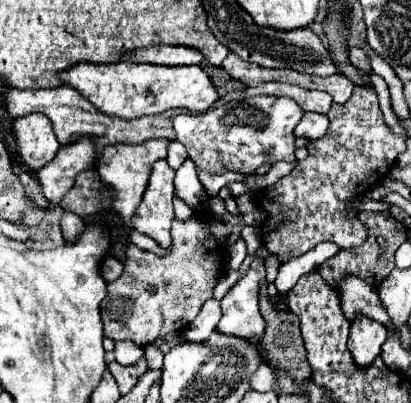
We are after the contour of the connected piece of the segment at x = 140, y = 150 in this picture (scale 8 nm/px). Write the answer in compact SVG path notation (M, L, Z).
M152 139L146 143L138 143L138 145L116 143L116 145L104 147L102 159L98 161L96 169L102 177L102 183L106 183L112 191L112 209L120 215L124 227L132 229L132 215L138 209L142 195L146 191L148 177L150 177L150 165L156 163L158 159L164 159L166 149L168 149L168 141L164 141L164 139Z

